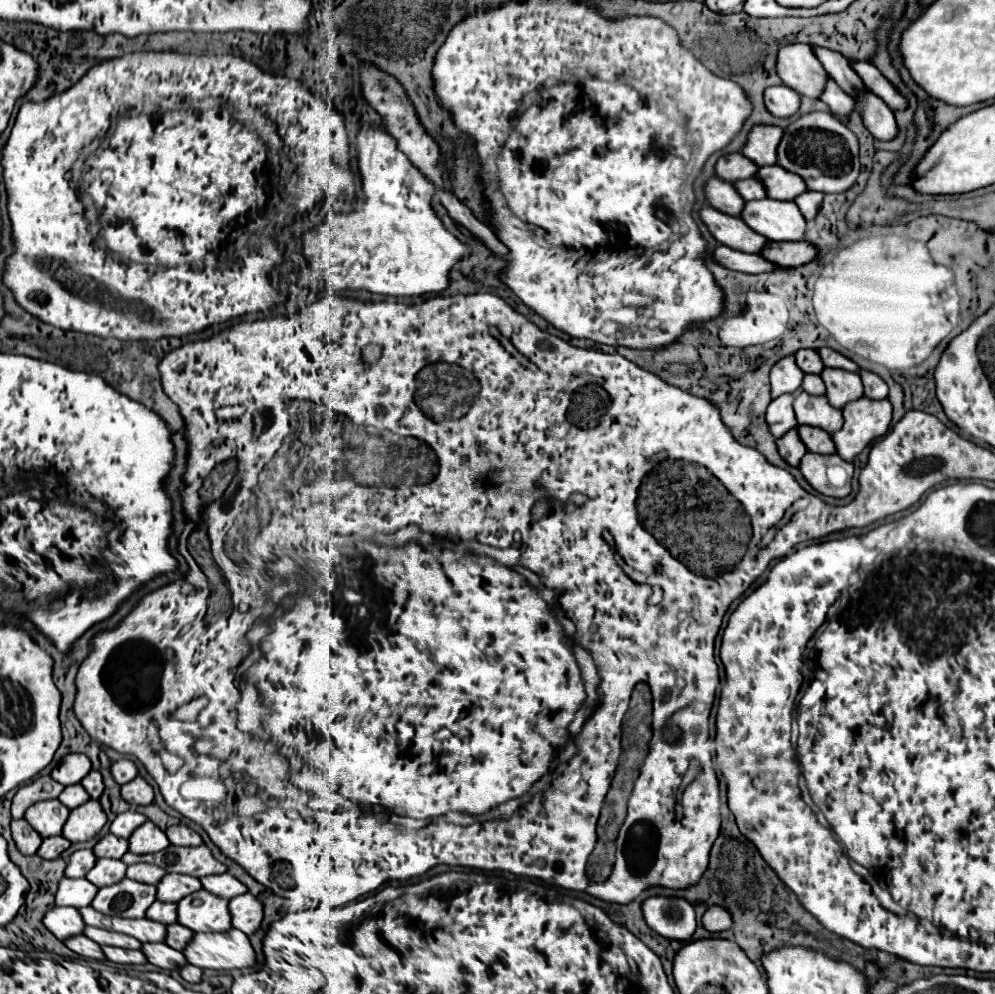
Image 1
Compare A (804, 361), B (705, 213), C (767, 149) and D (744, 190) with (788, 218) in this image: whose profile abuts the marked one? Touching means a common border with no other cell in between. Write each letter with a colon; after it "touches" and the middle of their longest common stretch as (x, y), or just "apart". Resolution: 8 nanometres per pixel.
A: apart
B: touches (752, 229)
C: apart
D: touches (755, 199)

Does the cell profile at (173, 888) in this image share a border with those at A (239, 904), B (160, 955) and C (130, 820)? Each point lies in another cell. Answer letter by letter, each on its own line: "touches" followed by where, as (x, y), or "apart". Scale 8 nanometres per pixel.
A: apart
B: apart
C: apart

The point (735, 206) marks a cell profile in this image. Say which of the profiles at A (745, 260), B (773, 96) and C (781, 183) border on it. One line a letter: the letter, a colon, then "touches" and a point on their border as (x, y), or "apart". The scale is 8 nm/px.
A: apart
B: apart
C: apart

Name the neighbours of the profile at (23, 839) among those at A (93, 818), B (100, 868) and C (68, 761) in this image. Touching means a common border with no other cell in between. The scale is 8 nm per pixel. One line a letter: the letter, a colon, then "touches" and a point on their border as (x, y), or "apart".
A: apart
B: apart
C: apart

